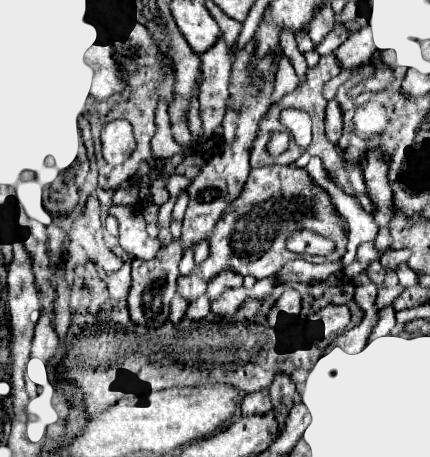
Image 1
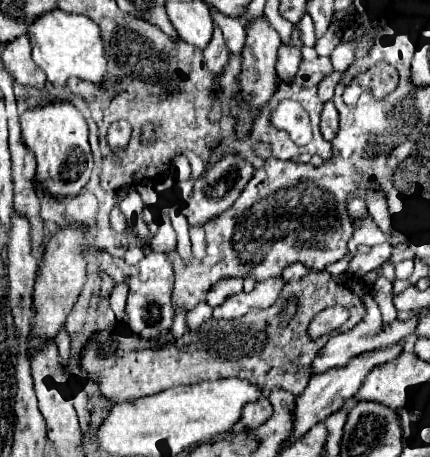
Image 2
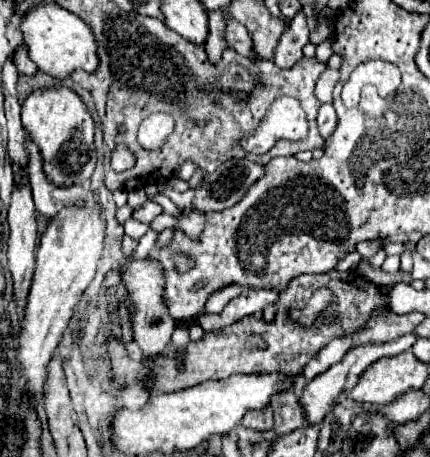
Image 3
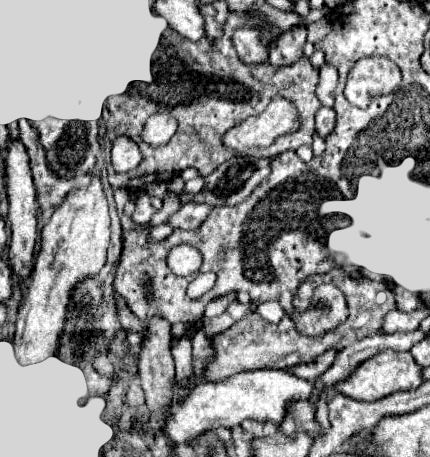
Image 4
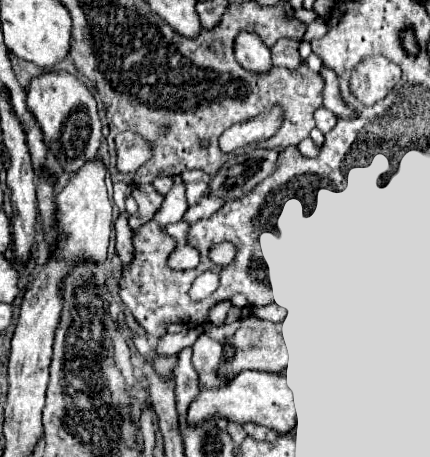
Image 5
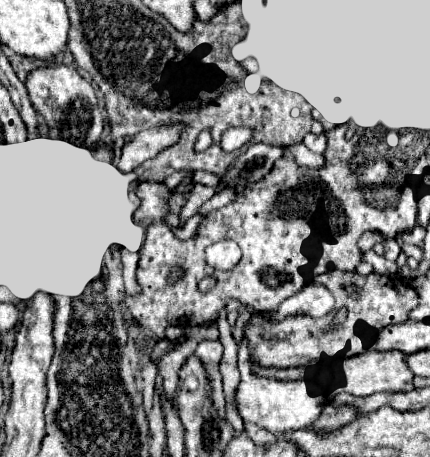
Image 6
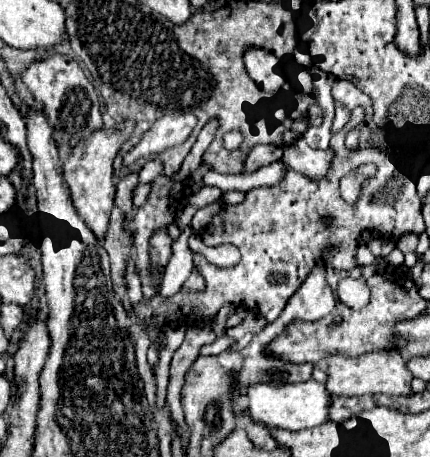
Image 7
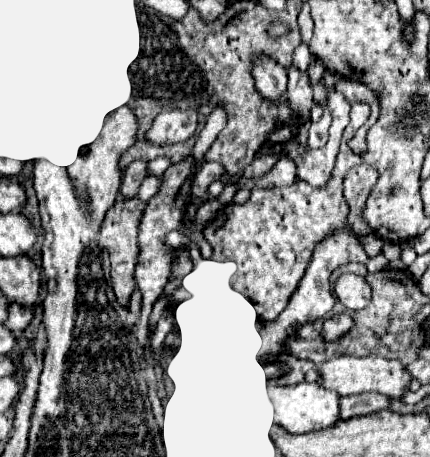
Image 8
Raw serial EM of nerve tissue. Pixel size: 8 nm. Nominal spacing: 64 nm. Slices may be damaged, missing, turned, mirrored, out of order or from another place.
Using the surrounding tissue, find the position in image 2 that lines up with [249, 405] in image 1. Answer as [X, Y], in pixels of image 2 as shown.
[249, 405]

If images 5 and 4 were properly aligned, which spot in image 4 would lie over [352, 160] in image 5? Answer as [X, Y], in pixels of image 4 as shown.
[352, 160]

